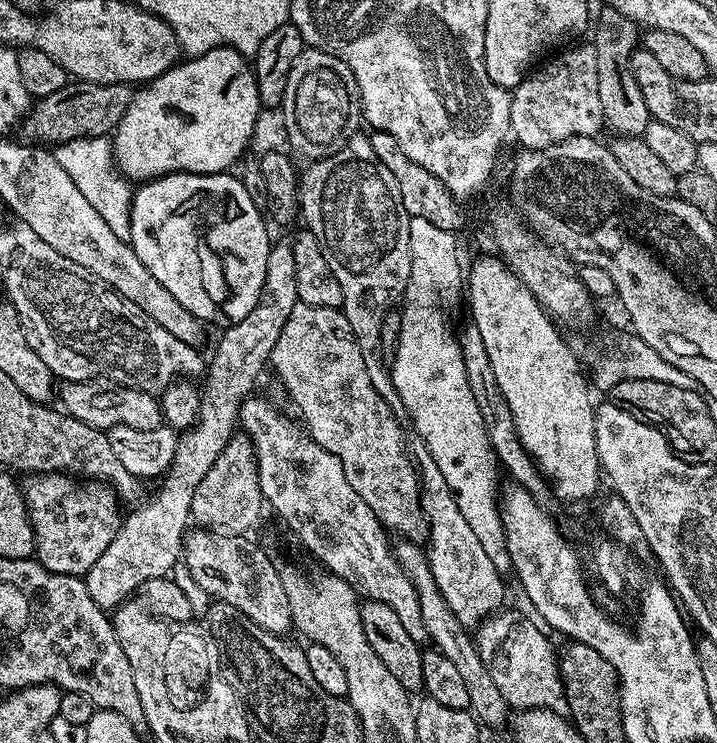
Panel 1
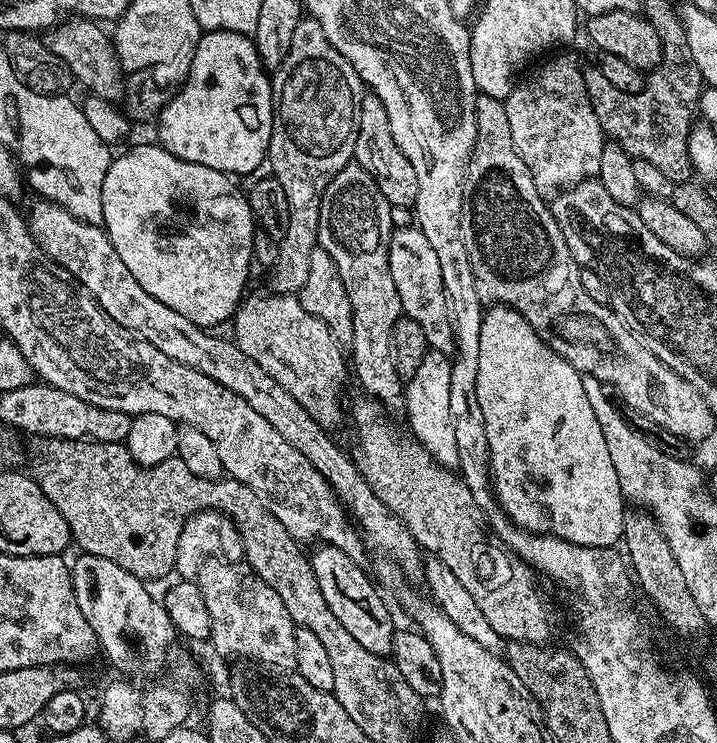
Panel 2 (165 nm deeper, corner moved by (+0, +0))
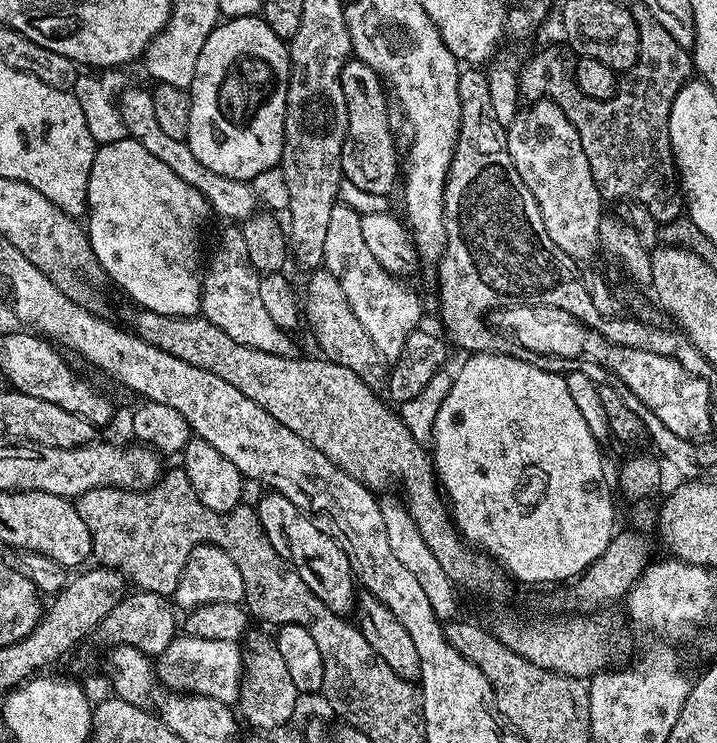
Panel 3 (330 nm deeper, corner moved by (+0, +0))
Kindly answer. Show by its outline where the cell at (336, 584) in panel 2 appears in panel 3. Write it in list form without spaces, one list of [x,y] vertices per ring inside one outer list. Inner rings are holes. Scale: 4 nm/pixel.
[[[269,491],[268,496],[255,505],[258,518],[262,522],[262,530],[270,538],[270,546],[278,550],[278,554],[287,560],[296,573],[310,586],[310,590],[330,611],[337,612],[339,616],[347,617],[356,607],[358,584],[352,575],[352,567],[348,556],[318,526],[314,520],[301,512],[290,498],[286,498],[281,492]]]

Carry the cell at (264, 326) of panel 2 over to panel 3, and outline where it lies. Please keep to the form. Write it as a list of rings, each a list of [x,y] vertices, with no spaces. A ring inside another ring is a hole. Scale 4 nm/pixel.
[[[228,226],[220,236],[220,253],[209,264],[207,261],[202,276],[200,307],[205,320],[214,322],[218,330],[226,330],[234,342],[242,342],[251,348],[264,348],[264,332],[273,331],[274,328],[270,314],[259,297],[260,279],[248,261],[243,231],[239,227]]]

